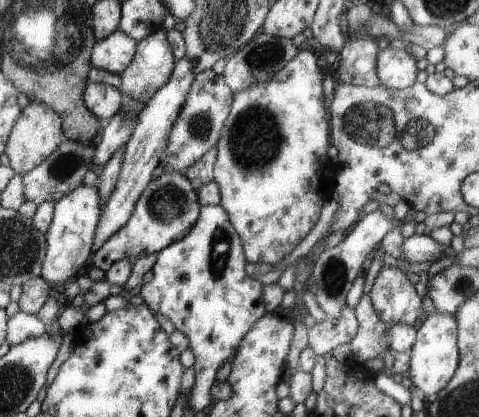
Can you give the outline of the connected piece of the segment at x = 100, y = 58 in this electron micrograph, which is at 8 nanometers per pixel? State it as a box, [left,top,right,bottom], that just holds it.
[92,29,138,75]

